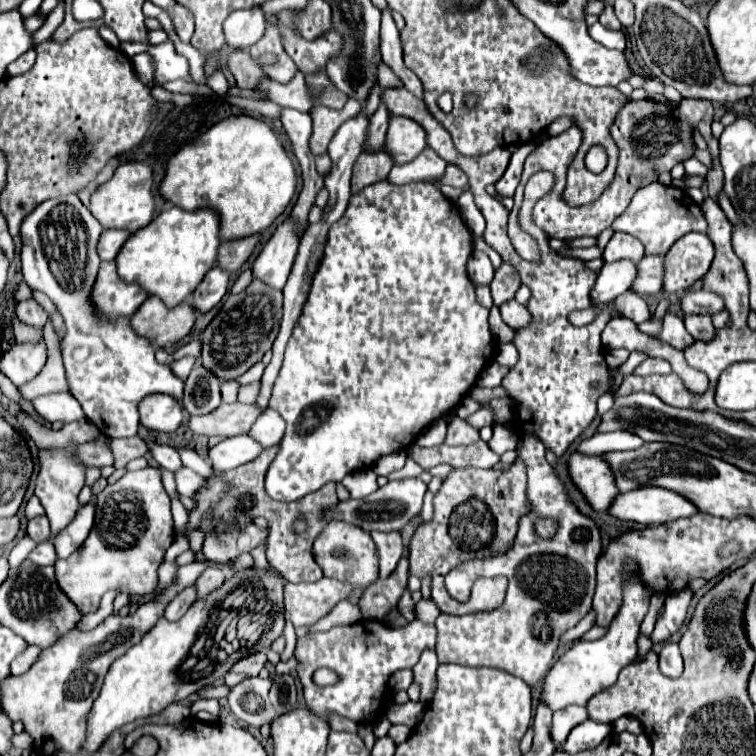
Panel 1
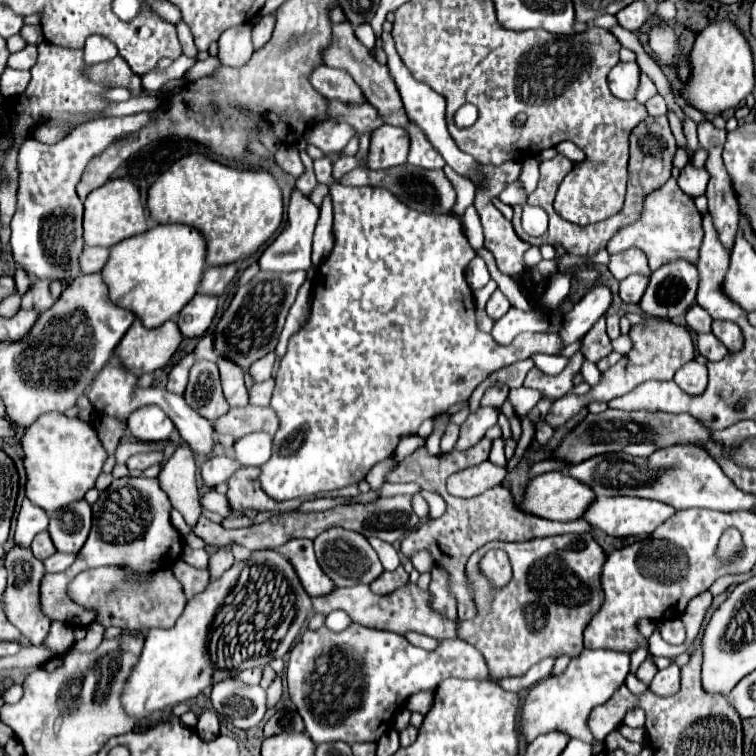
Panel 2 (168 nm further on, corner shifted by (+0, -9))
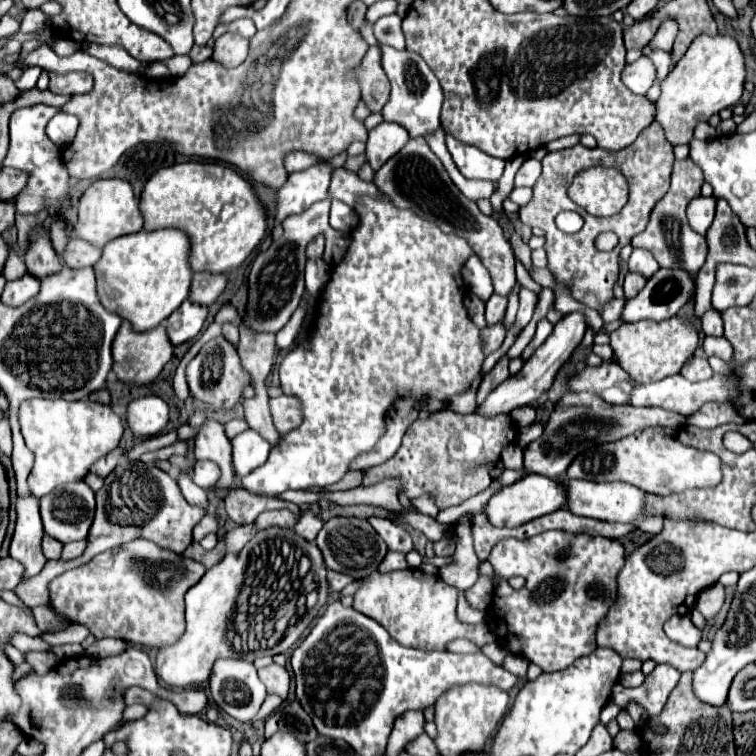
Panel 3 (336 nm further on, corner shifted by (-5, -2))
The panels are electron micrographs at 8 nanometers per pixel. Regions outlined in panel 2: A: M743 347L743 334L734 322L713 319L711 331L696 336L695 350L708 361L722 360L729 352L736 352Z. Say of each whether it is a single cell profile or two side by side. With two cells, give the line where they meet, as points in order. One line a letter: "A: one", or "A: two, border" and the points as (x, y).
A: two, border (711, 330), (720, 341), (729, 351)

